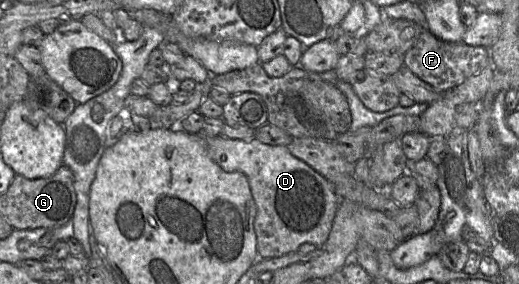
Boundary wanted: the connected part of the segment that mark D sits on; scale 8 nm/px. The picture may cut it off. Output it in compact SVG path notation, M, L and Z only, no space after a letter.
M202 135L216 163L227 172L242 172L248 179L257 206L254 227L258 258L282 257L299 252L304 243L322 246L327 241L341 203L331 181L293 156L288 146Z

